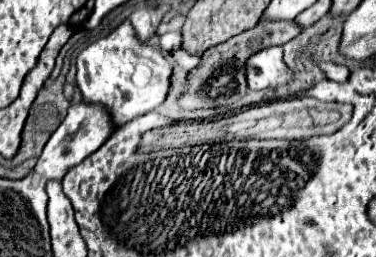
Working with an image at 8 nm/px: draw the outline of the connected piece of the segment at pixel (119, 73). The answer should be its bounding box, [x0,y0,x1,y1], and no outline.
[76,21,170,125]

